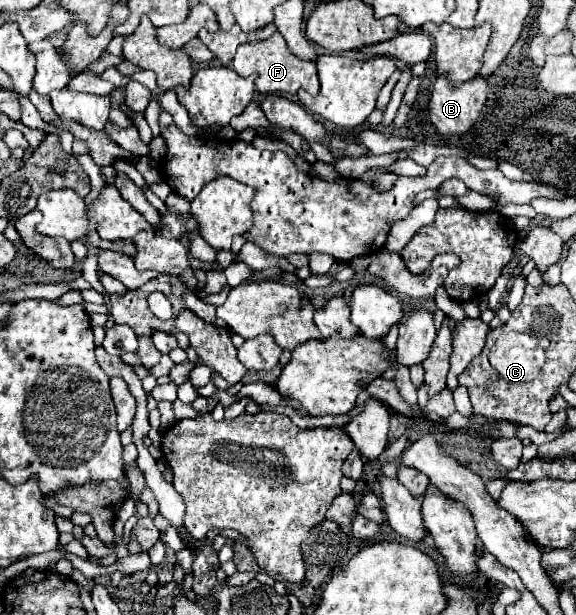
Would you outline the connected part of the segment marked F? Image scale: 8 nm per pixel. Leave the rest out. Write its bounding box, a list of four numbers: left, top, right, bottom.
[231,33,319,97]

